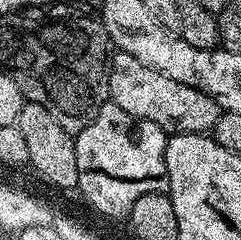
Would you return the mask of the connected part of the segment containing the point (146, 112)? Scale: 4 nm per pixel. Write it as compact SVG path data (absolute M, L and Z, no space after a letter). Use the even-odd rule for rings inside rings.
M119 52L113 53L110 58L108 97L111 102L118 104L118 108L122 108L122 112L150 120L169 135L208 134L215 131L216 121L222 113L219 104L206 96L206 92L178 84L178 80L170 80L170 76L162 76L162 72L154 72L154 68L134 60L134 56Z

